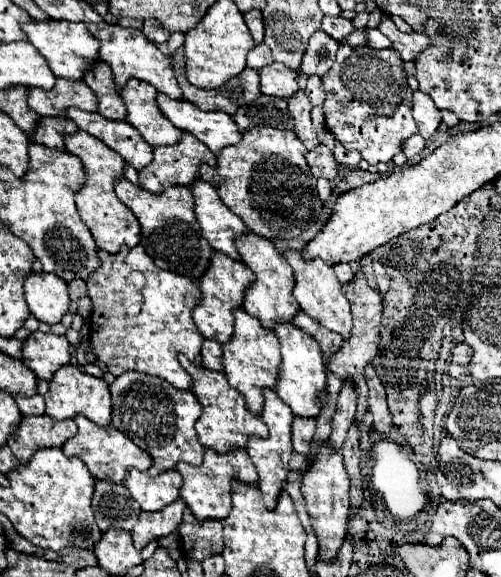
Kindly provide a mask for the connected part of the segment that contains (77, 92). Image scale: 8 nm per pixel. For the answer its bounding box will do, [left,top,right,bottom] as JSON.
[28,78,98,118]

